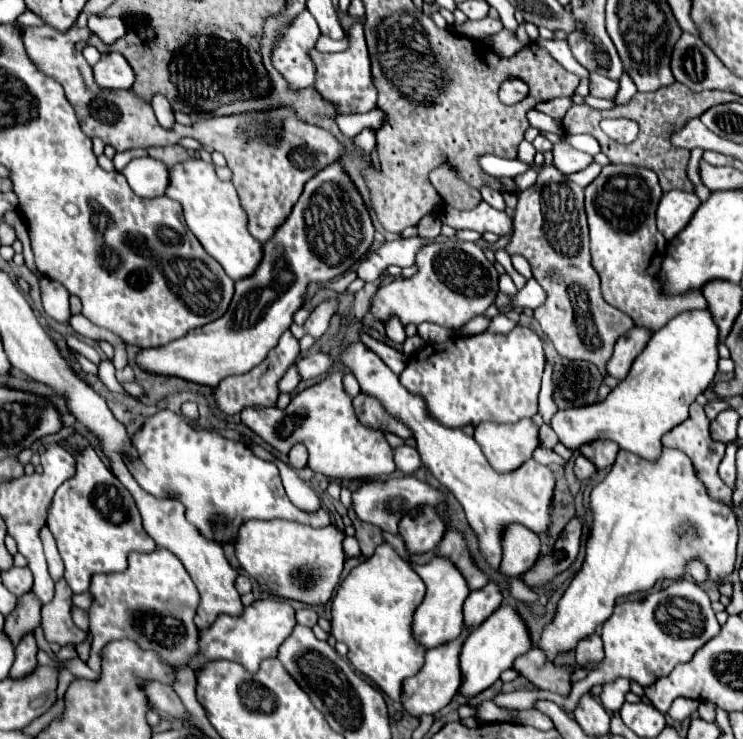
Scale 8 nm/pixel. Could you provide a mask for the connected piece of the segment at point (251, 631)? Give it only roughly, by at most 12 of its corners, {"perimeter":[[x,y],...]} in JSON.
{"perimeter":[[256,600],[200,634],[192,670],[236,660],[256,672],[296,626],[288,602]]}

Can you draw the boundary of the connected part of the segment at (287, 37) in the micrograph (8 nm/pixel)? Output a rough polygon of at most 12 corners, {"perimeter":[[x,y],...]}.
{"perimeter":[[308,10],[278,30],[272,66],[292,90],[314,84],[320,36]]}

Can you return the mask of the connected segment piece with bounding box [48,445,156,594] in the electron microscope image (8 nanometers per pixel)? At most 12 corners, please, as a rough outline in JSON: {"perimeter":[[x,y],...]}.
{"perimeter":[[94,446],[48,528],[74,594],[152,552],[130,492]]}

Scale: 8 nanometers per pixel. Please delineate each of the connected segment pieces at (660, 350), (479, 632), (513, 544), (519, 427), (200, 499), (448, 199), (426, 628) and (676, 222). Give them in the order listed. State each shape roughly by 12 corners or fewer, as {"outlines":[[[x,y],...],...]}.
{"outlines":[[[710,310],[654,332],[606,400],[558,410],[572,450],[658,460],[718,370]],[[502,604],[460,654],[468,698],[532,648],[524,618]],[[520,524],[502,536],[500,570],[520,576],[538,560],[540,538]],[[482,422],[474,438],[498,472],[532,458],[540,428]],[[172,410],[130,436],[134,480],[216,544],[296,508],[274,462]],[[440,166],[428,176],[444,202],[470,210],[482,202],[452,168]],[[383,531],[426,584],[414,636],[426,648],[460,636],[470,594],[442,554],[415,564],[400,535]],[[664,192],[658,230],[672,240],[690,222],[700,200],[692,192]]]}

